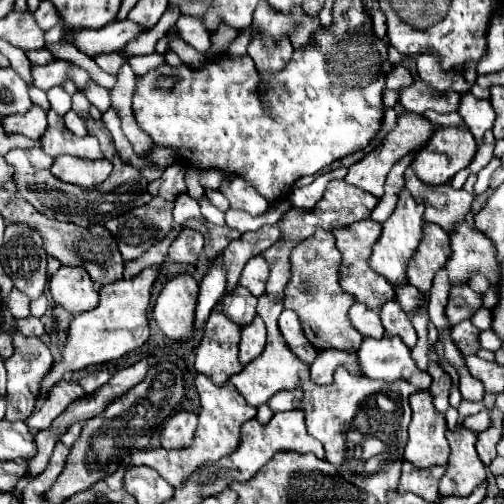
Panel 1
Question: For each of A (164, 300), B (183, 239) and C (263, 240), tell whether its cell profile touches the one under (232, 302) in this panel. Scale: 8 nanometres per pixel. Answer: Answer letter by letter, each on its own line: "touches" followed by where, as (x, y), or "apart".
A: apart
B: apart
C: touches (232, 289)

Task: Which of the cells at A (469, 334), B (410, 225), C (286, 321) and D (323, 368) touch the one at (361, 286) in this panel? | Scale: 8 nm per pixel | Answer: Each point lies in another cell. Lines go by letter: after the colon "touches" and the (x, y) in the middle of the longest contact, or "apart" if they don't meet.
A: apart
B: touches (371, 266)
C: apart
D: apart

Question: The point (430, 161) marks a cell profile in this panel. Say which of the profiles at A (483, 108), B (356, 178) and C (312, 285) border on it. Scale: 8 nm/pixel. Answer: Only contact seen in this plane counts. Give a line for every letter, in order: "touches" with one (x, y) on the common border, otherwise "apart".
A: touches (471, 134)
B: touches (426, 141)
C: apart

